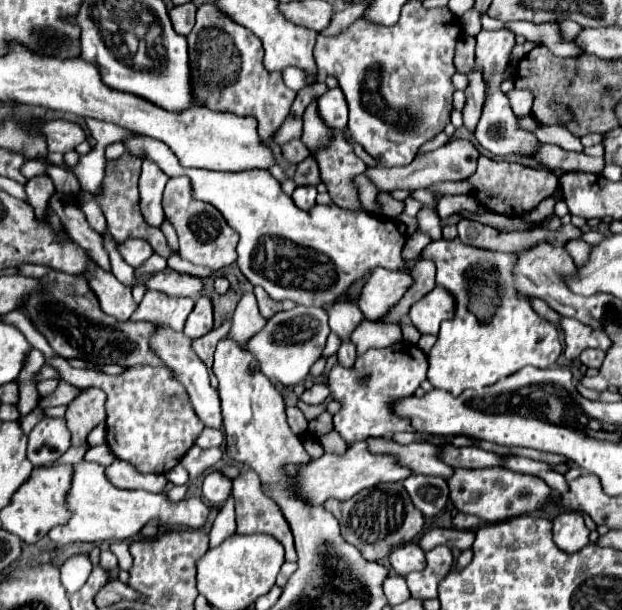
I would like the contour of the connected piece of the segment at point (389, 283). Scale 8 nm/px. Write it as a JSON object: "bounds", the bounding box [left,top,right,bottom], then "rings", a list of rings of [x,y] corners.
{"bounds":[359,268,413,320],"rings":[[[375,268],[369,282],[361,290],[359,308],[367,320],[383,318],[411,288],[413,278],[407,270]]]}

